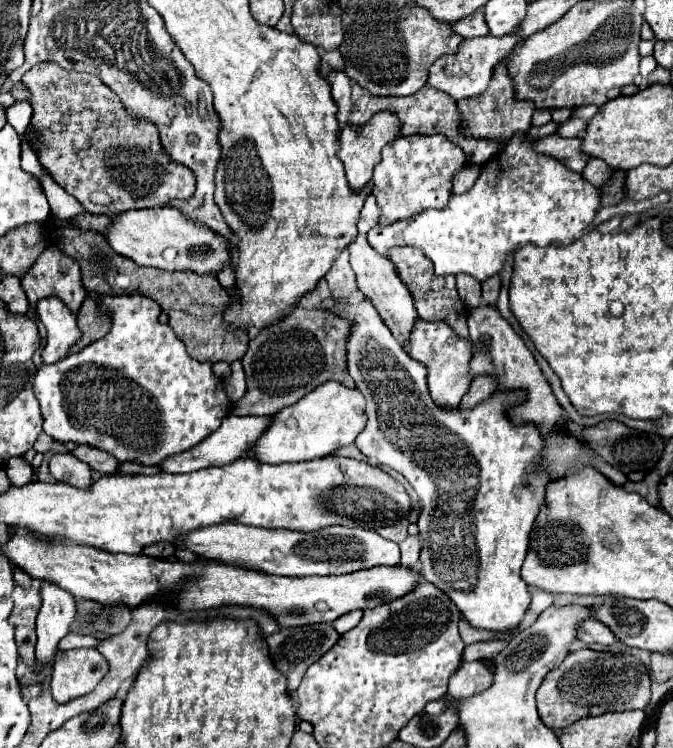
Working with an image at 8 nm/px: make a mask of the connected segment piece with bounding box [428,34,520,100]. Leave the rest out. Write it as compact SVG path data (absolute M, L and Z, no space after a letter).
M484 36L484 38L472 38L472 40L464 40L464 44L460 44L458 52L456 54L448 54L448 56L442 56L440 60L436 60L432 66L430 66L430 74L428 74L428 86L432 88L438 88L438 90L444 90L446 94L450 94L454 100L462 100L462 98L472 98L472 96L478 96L486 90L488 82L490 82L490 76L492 76L492 70L496 66L496 62L504 60L512 48L516 46L520 38L518 36L502 36L502 38L496 38L496 36Z

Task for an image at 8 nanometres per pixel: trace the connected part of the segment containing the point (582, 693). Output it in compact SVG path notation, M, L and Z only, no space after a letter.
M578 650L546 674L536 692L540 720L554 732L562 732L584 716L600 716L606 712L644 710L650 702L650 676L640 660L626 654L610 654L596 650Z

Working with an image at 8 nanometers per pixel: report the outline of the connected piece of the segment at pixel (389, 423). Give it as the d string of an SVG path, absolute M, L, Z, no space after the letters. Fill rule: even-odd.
M370 300L356 306L340 306L336 314L354 322L354 332L348 340L348 372L366 398L368 426L356 438L356 446L376 464L400 472L412 484L422 502L418 528L424 580L446 592L470 626L492 632L514 630L530 606L530 592L520 578L520 568L528 554L530 532L546 500L548 484L578 474L582 468L598 470L616 486L626 482L626 474L604 462L586 440L574 436L570 430L568 434L562 434L560 428L556 428L550 436L544 436L538 424L512 424L512 420L508 420L508 408L528 396L524 390L496 390L472 410L440 408L428 390L428 368L406 354L404 346L400 346L390 334Z

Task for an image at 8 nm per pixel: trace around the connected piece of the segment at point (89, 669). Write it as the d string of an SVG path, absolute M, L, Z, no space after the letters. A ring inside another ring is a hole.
M96 648L60 650L52 666L52 696L60 704L86 696L106 672L108 664Z

